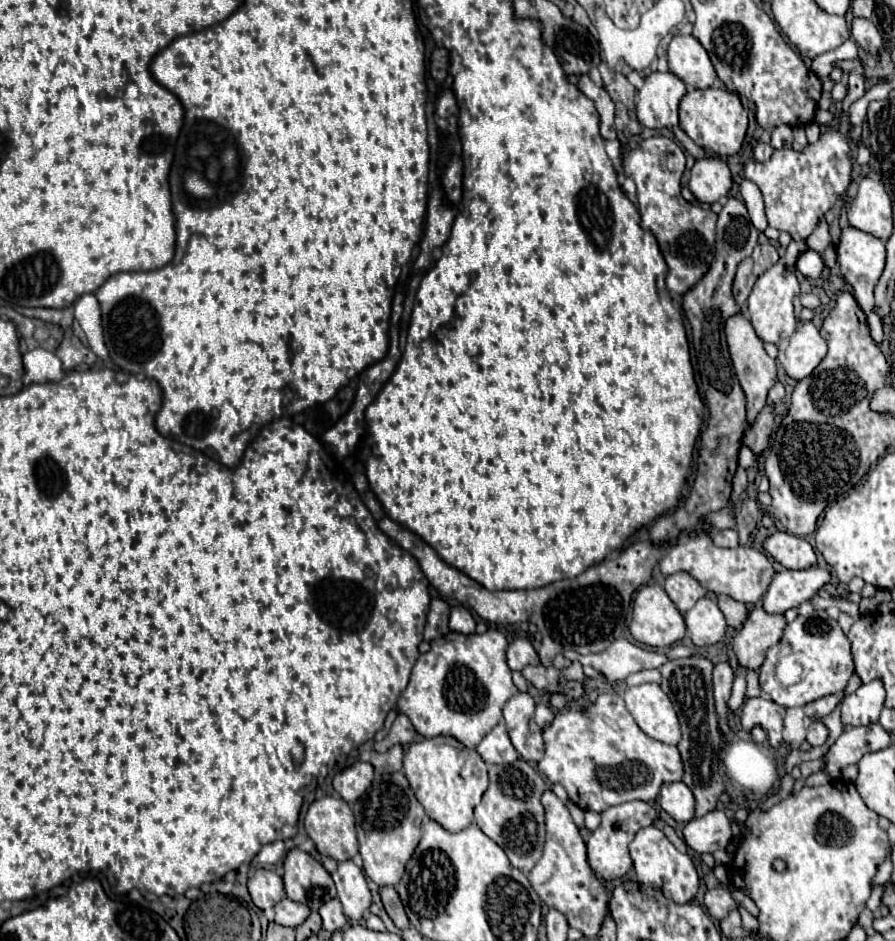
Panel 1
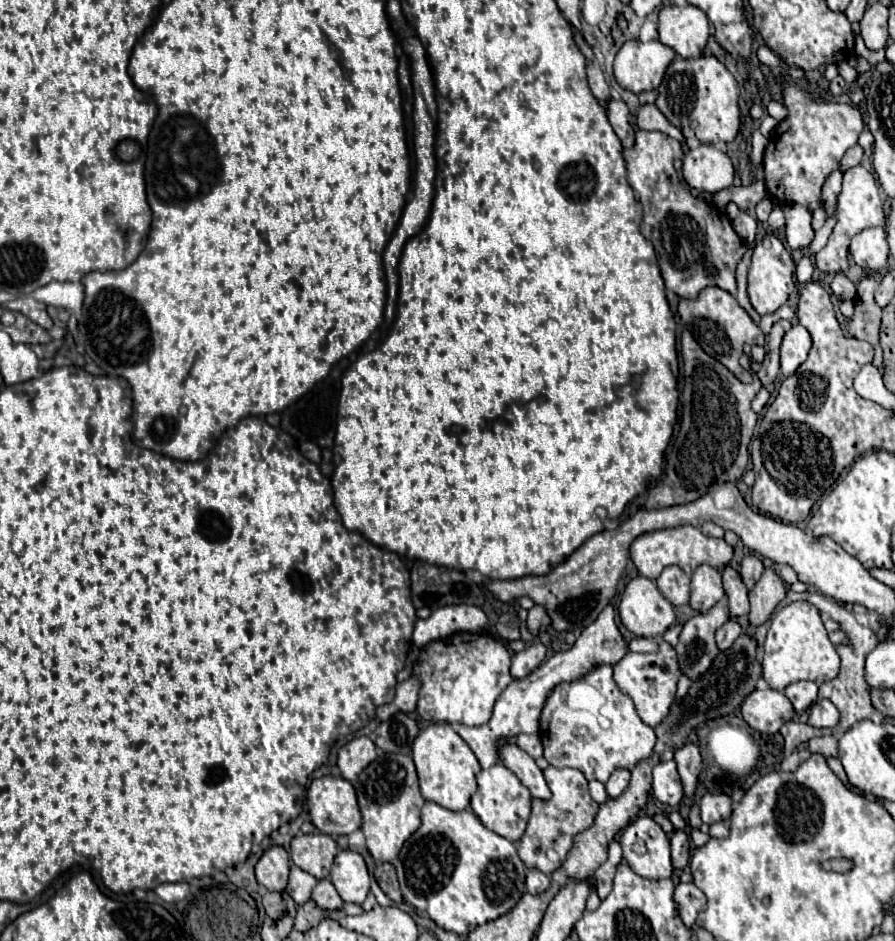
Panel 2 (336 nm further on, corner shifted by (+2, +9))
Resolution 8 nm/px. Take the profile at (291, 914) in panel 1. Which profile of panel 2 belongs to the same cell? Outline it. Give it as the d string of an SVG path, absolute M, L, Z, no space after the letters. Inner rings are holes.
M295 864L291 866L291 874L289 874L289 884L287 884L287 894L295 900L295 904L305 904L311 898L311 890L317 884L317 878L303 872L301 868L297 868Z

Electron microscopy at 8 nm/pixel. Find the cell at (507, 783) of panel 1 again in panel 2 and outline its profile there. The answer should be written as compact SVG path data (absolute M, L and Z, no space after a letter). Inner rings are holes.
M495 764L487 770L481 770L477 776L477 792L471 798L471 810L475 816L481 820L481 824L495 834L519 842L519 836L523 836L527 828L527 820L531 816L531 794L529 790L519 782L519 778L505 766L505 764Z

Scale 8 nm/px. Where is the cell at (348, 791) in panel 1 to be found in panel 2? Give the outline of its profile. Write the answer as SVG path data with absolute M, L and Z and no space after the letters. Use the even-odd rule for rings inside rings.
M359 736L339 750L337 766L345 780L355 780L371 760L375 760L375 744L367 736Z

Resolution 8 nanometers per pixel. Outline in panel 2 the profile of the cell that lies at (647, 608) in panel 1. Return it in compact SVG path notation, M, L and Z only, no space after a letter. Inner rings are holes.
M633 578L619 602L621 624L639 638L655 638L675 624L673 604L659 592L655 580Z

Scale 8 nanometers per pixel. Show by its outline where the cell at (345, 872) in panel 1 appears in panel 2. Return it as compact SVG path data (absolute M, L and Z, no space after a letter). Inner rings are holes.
M341 850L333 862L333 886L345 902L361 904L369 894L369 874L361 854Z

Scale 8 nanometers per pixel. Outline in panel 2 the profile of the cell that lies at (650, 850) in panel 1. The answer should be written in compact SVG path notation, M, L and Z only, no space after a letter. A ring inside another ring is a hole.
M639 816L633 820L623 830L619 844L623 848L623 858L639 876L649 880L671 878L669 838L653 818Z

